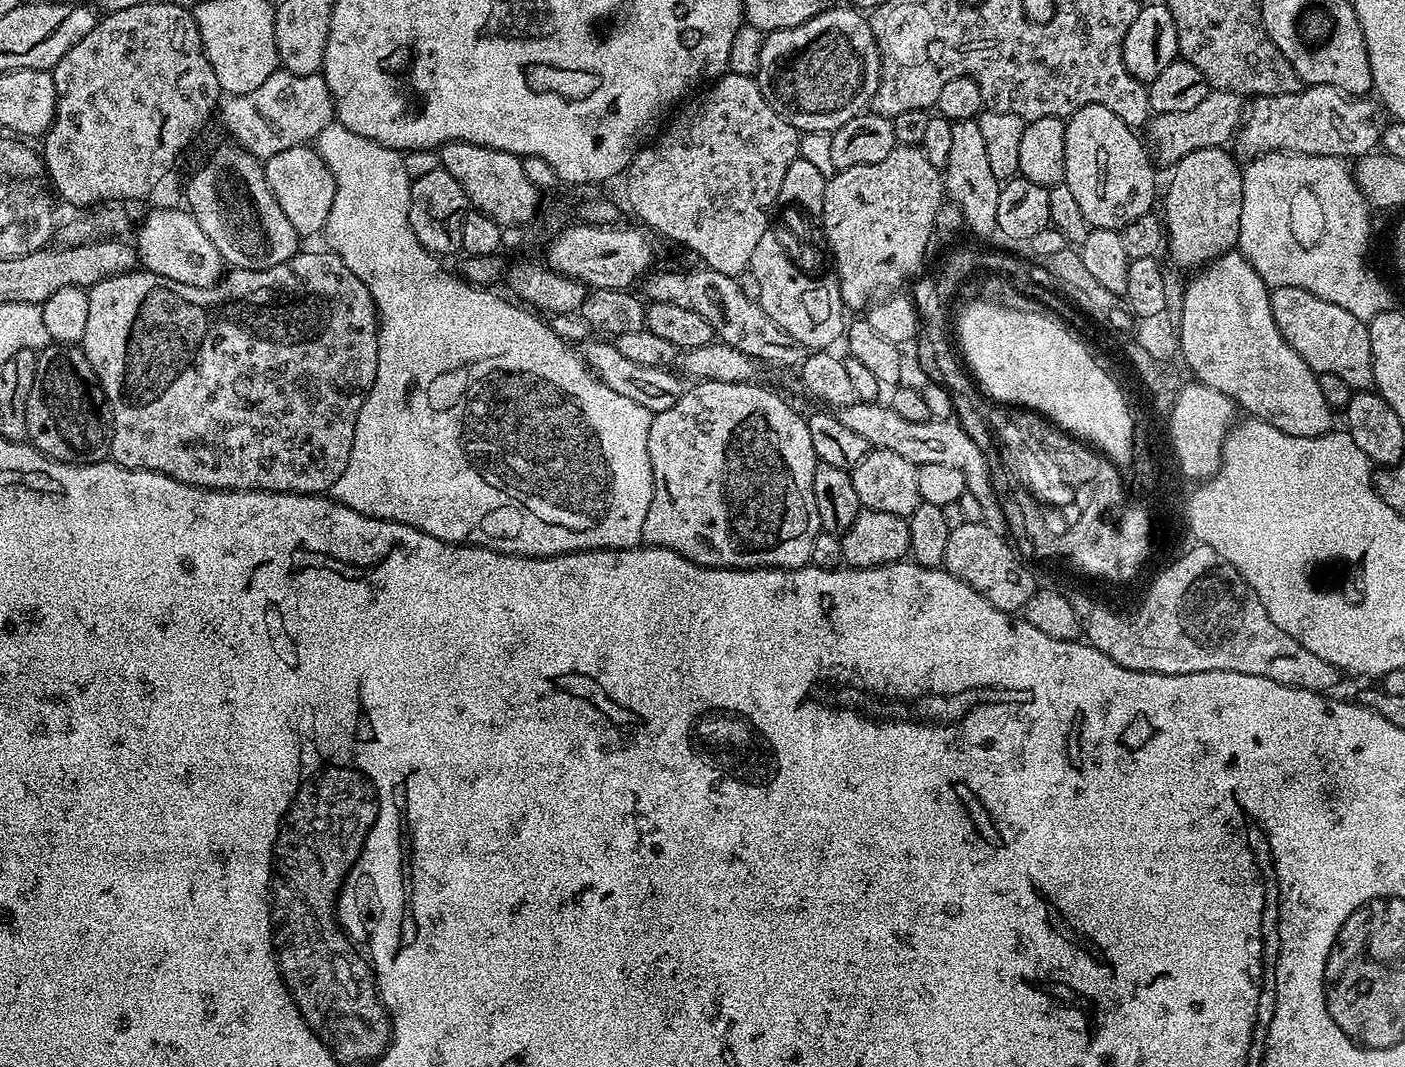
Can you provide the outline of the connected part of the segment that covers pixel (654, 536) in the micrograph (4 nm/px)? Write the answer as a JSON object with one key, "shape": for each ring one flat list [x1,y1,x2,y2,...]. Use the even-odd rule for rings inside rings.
{"shape":[[702,380,685,387,682,398,678,398,678,402,674,402,674,406,670,406,670,410,662,410,653,415,650,422,650,430,648,431,648,449,650,450,650,466,654,474,654,494,650,502,650,510,646,510,646,522,642,522,642,540,645,545,653,548,669,548,678,554,682,554,690,562,701,564,707,568,802,568,811,561,812,551,814,550,814,538,822,529,820,527,820,519,818,518,818,506,814,502,814,470,818,461,814,454,814,442,810,442,808,421,803,415,800,417,782,397,775,396,770,389,759,388,758,385,759,383,756,382,751,384,735,384,734,382]]}

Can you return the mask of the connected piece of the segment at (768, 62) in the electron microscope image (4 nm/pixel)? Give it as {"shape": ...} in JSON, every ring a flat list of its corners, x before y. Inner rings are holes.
{"shape":[[829,6,800,26,767,33,758,54,754,79,762,90,762,98,766,98,772,109,801,133,837,132,846,122,850,122,850,118,860,115,871,105,878,90,880,51,869,17,851,6]]}

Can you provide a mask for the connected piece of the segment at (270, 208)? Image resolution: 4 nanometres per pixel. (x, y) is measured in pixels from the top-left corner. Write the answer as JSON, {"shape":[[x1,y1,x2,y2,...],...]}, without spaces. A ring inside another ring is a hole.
{"shape":[[227,142,212,152,212,157,188,180,188,204,192,216,206,230,206,238,218,246,218,254,222,254,225,265,233,269,270,270,270,266,282,266,296,253,301,251,302,237,290,226,290,218,278,206,278,198,270,190,270,182,266,182,266,174,261,161,240,147,235,142]]}

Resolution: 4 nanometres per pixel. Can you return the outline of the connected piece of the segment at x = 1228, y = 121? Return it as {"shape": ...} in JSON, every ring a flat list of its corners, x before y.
{"shape":[[1209,90,1206,98,1190,110,1178,110,1178,114,1155,113,1146,128,1147,139,1150,144,1152,139,1151,147,1154,152,1156,147,1157,157,1160,155,1168,166,1175,166,1179,160,1186,158,1186,154,1194,154,1194,150,1227,145,1235,137,1245,116,1245,97,1226,90]]}

